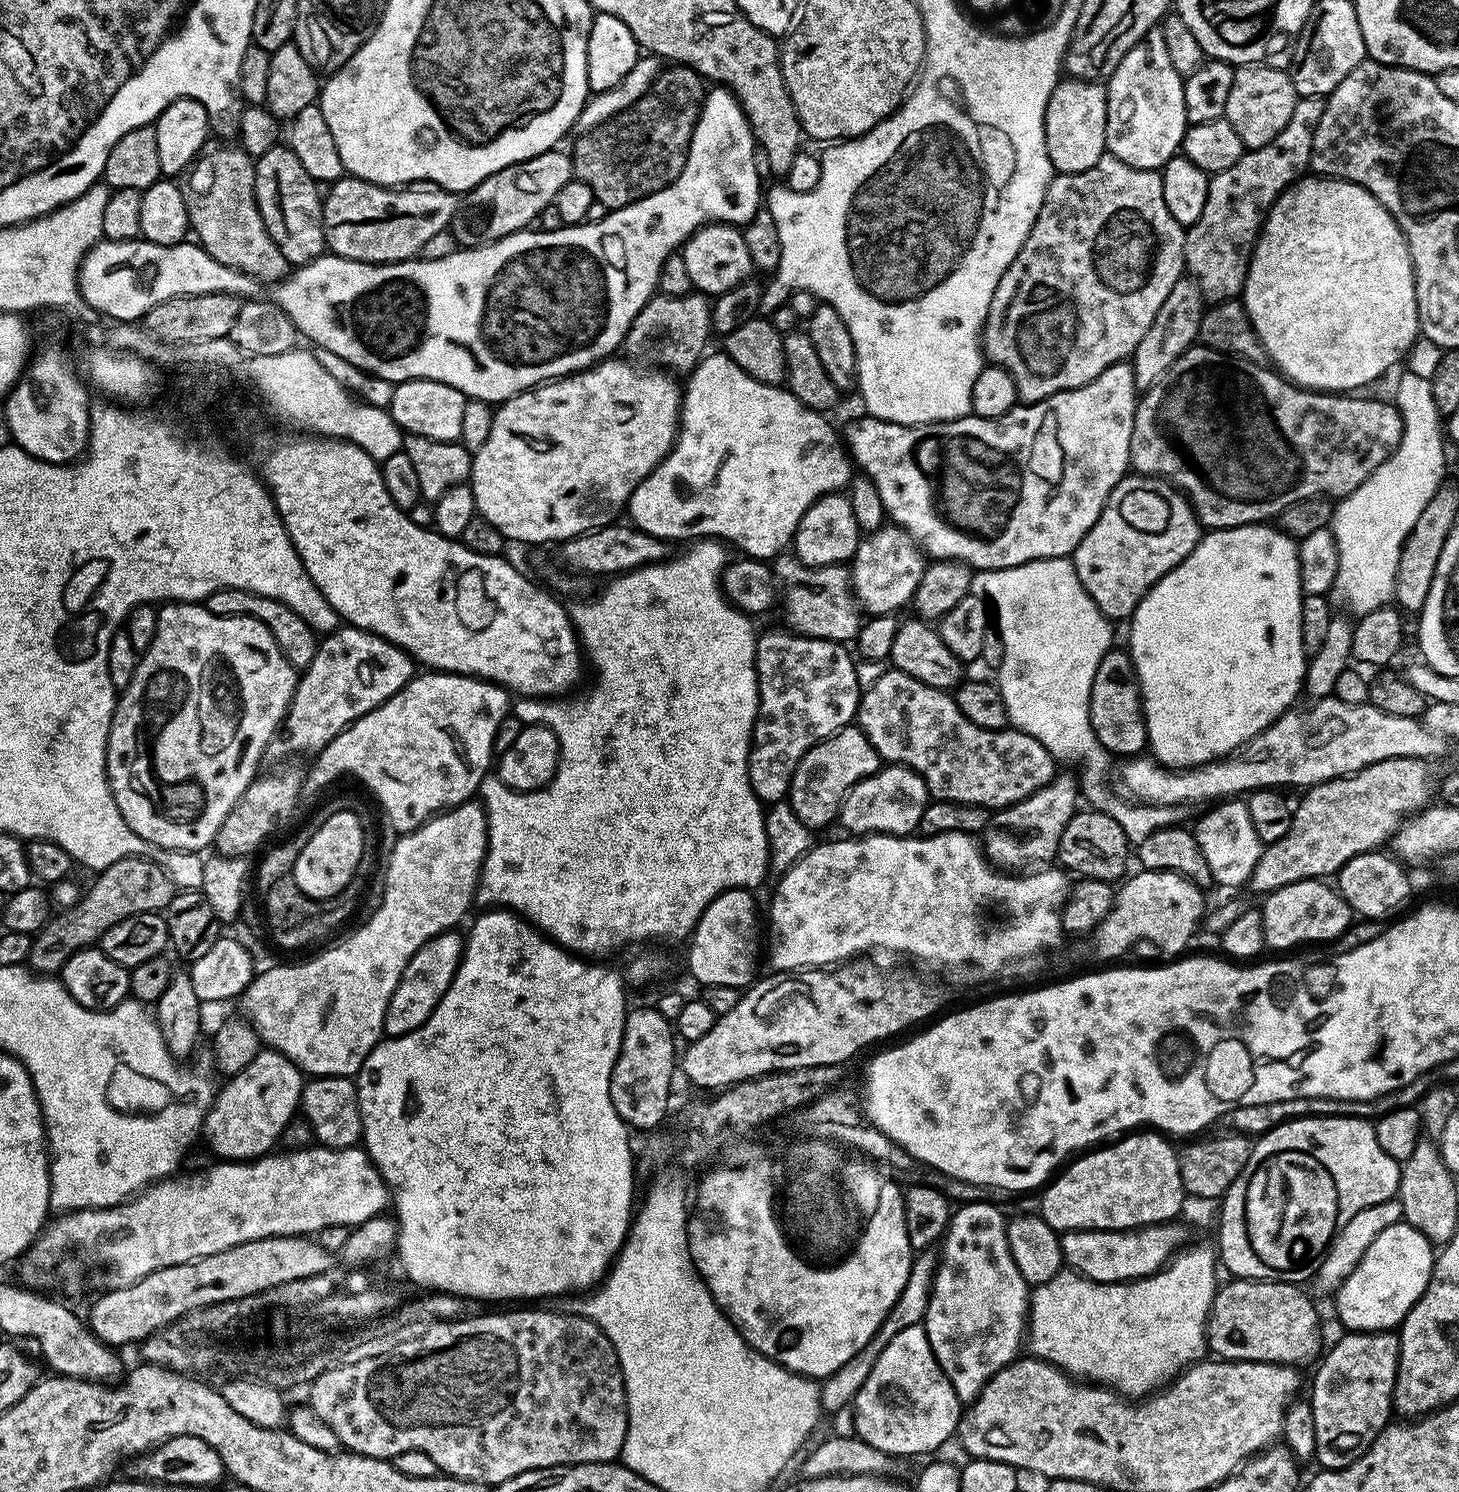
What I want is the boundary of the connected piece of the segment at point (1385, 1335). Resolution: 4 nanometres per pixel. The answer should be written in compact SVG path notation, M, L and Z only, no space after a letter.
M1355 1330L1349 1331L1348 1336L1344 1336L1332 1349L1323 1353L1322 1359L1319 1361L1320 1369L1316 1372L1316 1377L1312 1380L1312 1400L1310 1399L1310 1407L1313 1414L1314 1424L1314 1442L1316 1443L1315 1463L1320 1463L1321 1469L1329 1468L1345 1468L1355 1462L1356 1459L1376 1441L1377 1434L1386 1427L1390 1417L1393 1415L1394 1409L1392 1403L1392 1381L1394 1379L1394 1369L1396 1366L1396 1353L1398 1351L1398 1336L1395 1331L1385 1330L1383 1332L1358 1332Z

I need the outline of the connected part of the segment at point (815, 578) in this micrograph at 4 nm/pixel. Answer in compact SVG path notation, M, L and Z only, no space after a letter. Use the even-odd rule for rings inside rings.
M795 555L775 557L774 571L782 581L782 604L787 627L802 636L837 642L855 641L860 633L862 609L852 594L852 573L844 564L831 564L811 568Z

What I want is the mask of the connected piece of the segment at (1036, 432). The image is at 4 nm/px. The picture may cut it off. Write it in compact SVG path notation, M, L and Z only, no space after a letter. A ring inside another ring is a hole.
M1121 362L1110 366L1098 378L1094 378L1086 386L1074 388L1048 396L1044 400L1024 402L1011 408L1002 418L982 418L967 415L957 420L943 420L940 424L891 424L879 420L876 416L861 414L848 429L843 429L842 436L846 441L847 451L854 461L855 467L860 468L863 475L878 490L878 498L882 498L882 506L887 519L895 527L908 532L910 538L920 546L925 557L932 560L958 560L973 570L991 570L993 568L1013 568L1022 566L1031 560L1049 560L1059 556L1071 557L1078 542L1098 522L1098 514L1102 514L1104 504L1110 498L1114 486L1123 480L1130 465L1130 438L1134 430L1134 414L1138 403L1136 379L1132 373L1132 365Z

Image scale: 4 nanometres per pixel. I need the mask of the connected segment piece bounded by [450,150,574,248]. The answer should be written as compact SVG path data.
M567 151L543 152L490 174L461 199L450 231L460 248L481 248L515 232L525 231L535 216L553 207L558 190L573 180L572 158Z

